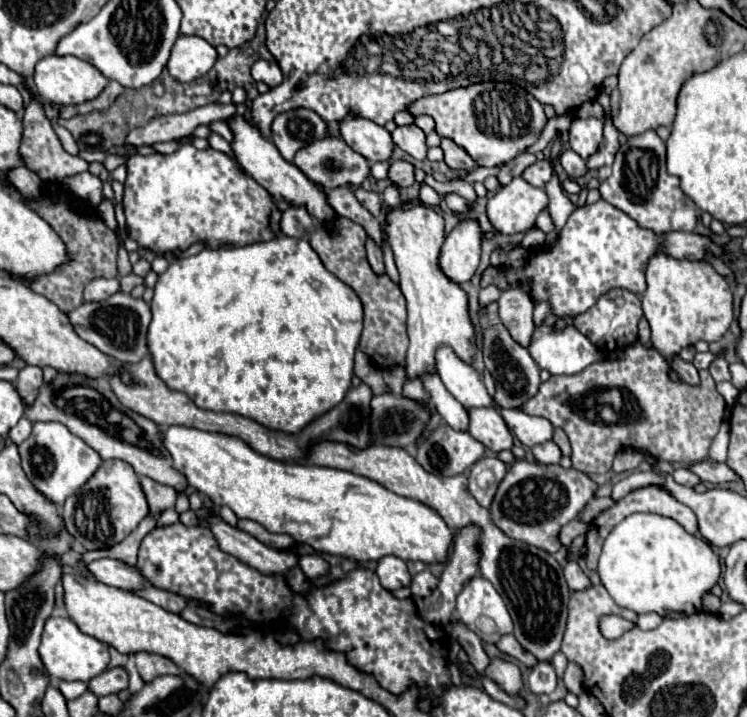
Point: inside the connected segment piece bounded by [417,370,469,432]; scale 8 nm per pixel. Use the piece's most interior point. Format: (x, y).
(451, 411)

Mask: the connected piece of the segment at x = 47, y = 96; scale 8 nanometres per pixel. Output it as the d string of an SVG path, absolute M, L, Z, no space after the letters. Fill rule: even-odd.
M51 54L35 66L35 86L37 86L39 96L57 106L59 104L83 104L87 100L93 100L103 92L107 84L109 80L93 64L81 58Z

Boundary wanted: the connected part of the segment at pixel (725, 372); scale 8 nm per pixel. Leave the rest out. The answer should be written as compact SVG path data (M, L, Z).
M717 358L711 368L709 368L711 376L717 380L717 382L729 382L731 380L731 372L729 372L729 362L725 358Z

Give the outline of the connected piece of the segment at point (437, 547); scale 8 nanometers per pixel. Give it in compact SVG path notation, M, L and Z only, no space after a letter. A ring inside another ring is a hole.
M163 428L163 440L165 448L173 456L173 466L185 474L189 486L193 486L201 494L207 494L215 502L215 506L229 506L237 514L237 518L255 520L269 532L289 534L295 542L309 544L319 554L345 556L357 562L379 560L389 554L405 562L421 560L425 564L443 564L449 560L449 548L455 538L455 530L449 530L449 526L445 526L445 520L435 510L429 510L429 506L425 506L423 502L401 498L399 494L389 492L369 478L337 468L279 462L251 450L239 438L195 428Z

